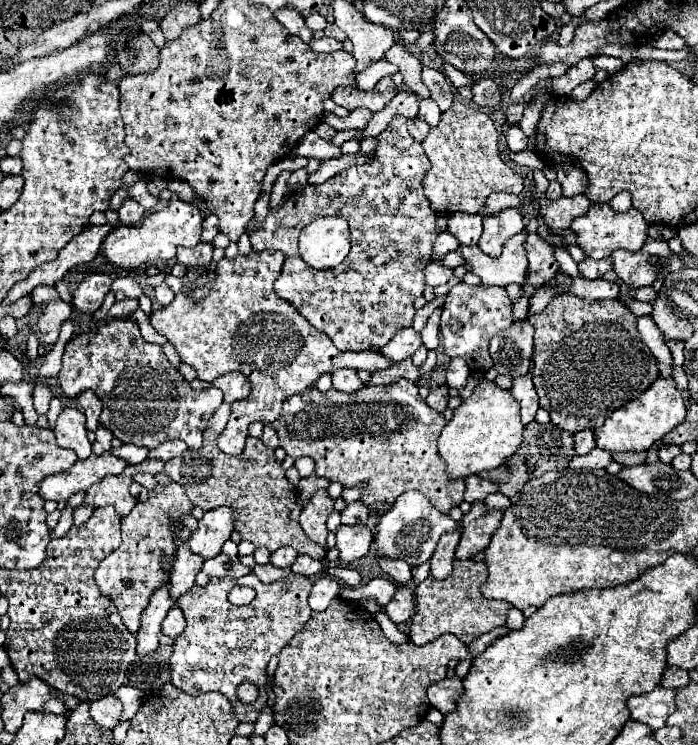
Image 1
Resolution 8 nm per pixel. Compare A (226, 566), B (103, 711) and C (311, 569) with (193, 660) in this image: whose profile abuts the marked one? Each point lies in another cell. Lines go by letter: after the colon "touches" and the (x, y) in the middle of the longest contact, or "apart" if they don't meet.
A: touches (216, 577)
B: apart
C: touches (302, 574)

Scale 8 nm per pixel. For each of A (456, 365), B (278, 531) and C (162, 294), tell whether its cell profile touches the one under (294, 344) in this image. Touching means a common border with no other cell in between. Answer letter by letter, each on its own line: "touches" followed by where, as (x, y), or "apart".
A: apart
B: touches (222, 431)
C: touches (170, 302)

